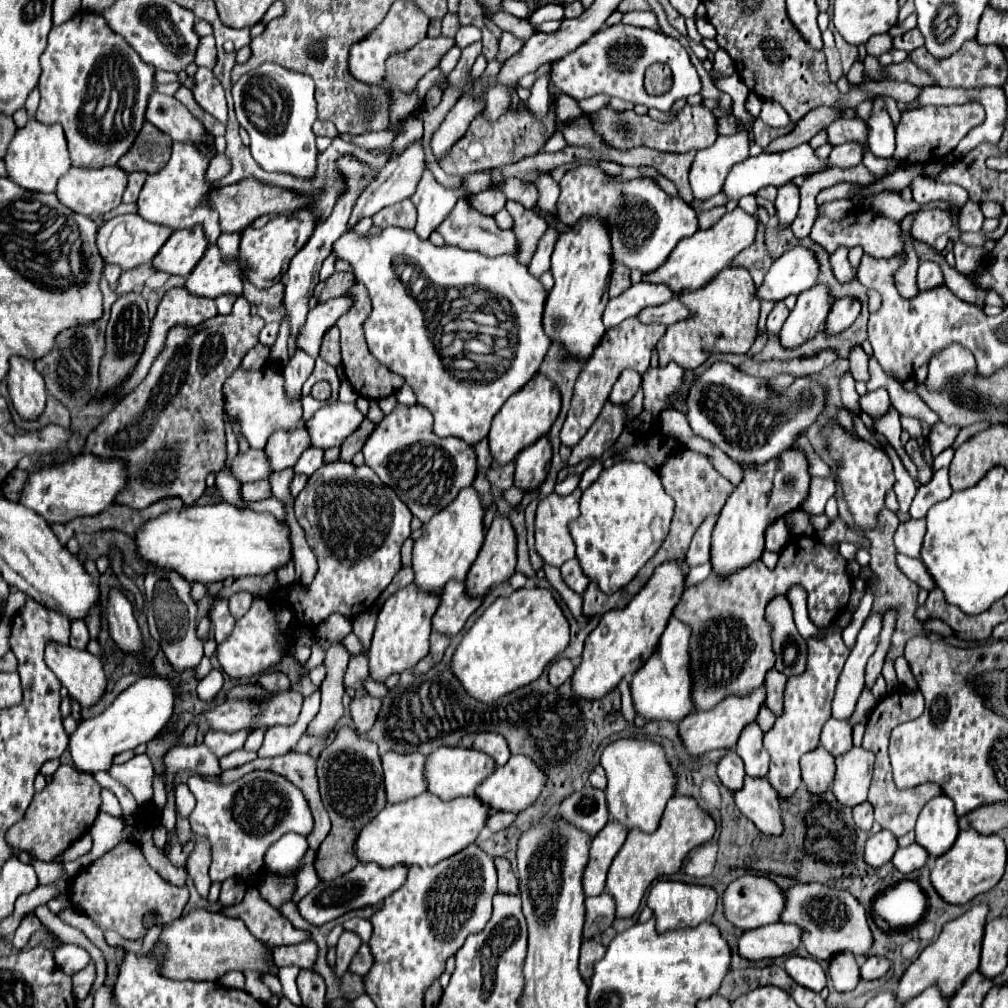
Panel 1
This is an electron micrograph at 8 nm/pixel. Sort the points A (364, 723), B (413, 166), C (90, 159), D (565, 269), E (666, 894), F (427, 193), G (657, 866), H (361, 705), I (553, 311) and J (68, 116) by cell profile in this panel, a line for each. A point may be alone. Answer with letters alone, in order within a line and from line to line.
A H
B
C J
D I
E
F
G

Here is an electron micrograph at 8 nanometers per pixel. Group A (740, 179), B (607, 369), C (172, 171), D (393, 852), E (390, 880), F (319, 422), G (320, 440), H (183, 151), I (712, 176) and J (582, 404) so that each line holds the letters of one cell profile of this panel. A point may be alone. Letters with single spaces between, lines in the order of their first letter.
A
B J
C H
D
E
F G
I

